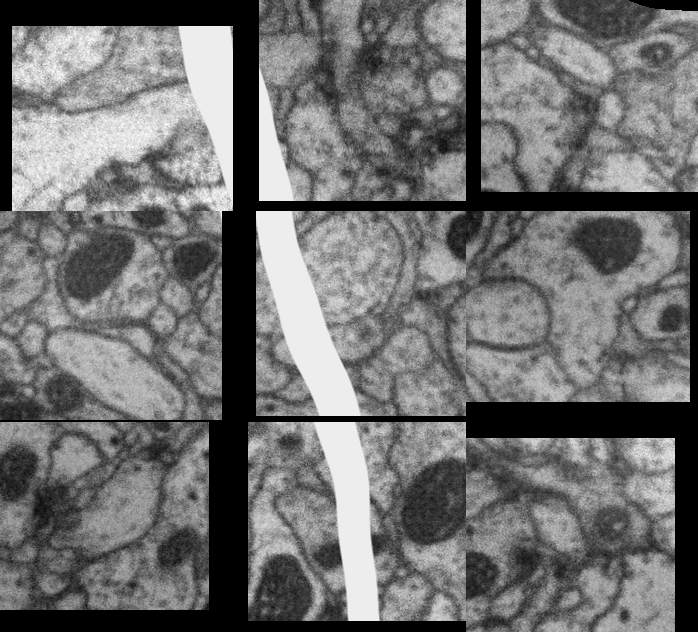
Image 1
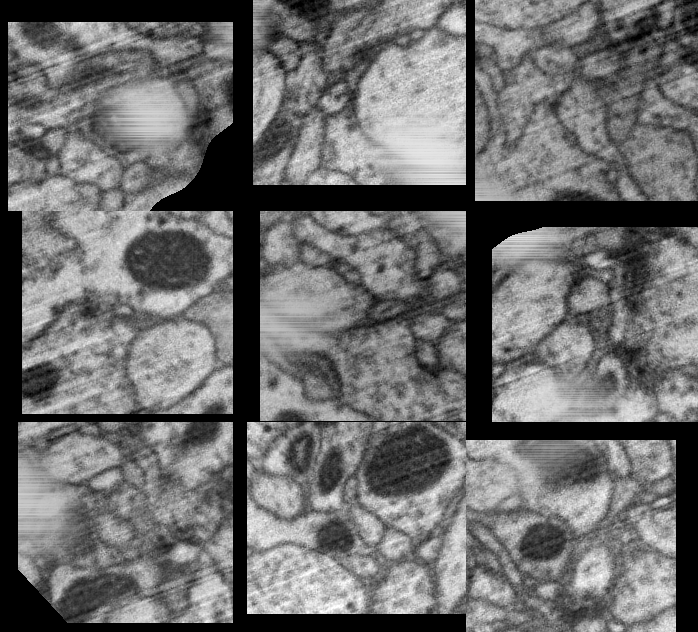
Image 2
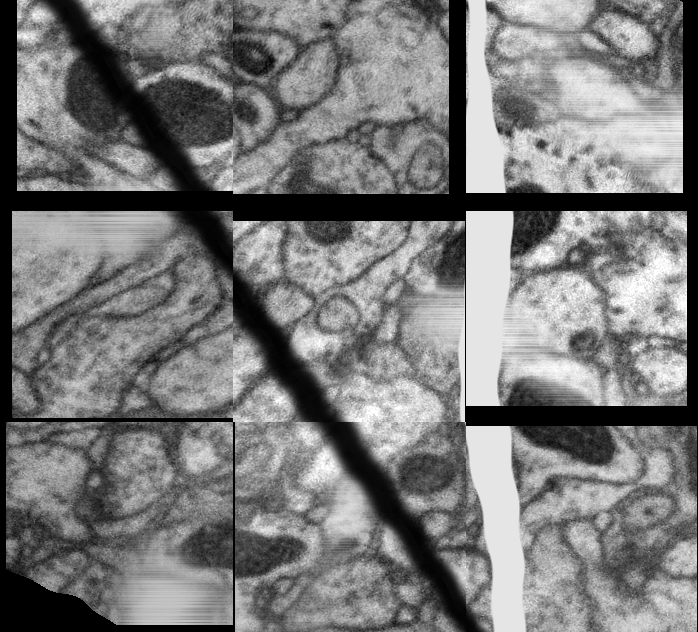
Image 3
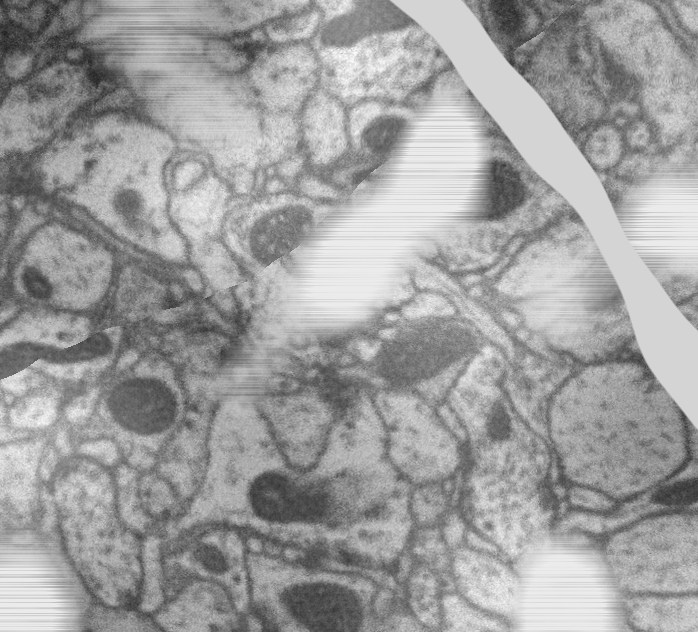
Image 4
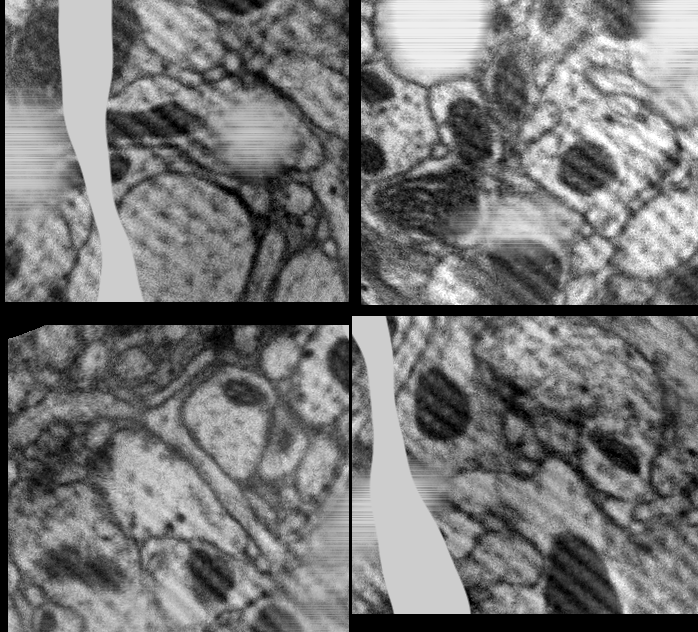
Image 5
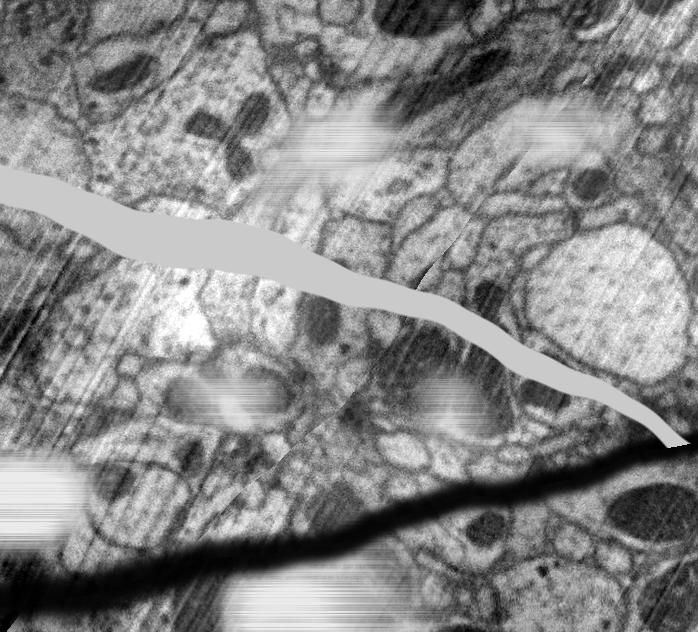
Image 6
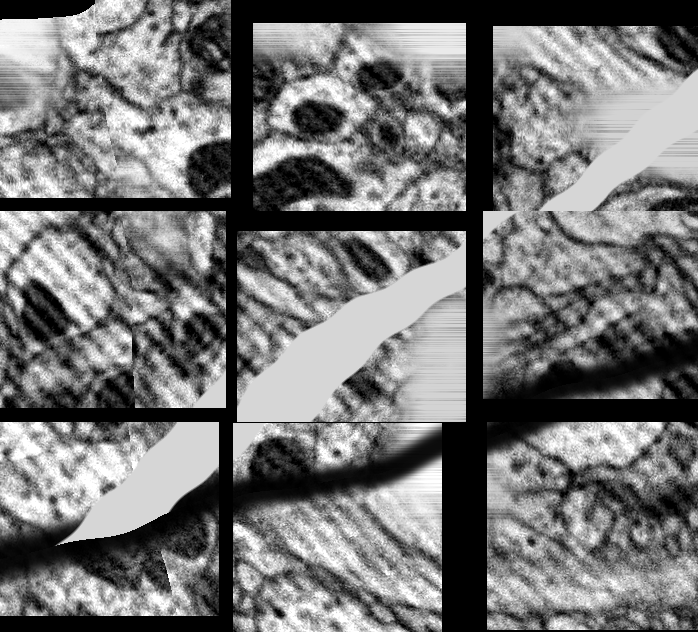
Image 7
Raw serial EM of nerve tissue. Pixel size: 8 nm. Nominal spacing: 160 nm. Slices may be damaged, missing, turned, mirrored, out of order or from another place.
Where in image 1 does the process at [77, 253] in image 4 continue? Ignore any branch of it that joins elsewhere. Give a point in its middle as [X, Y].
[511, 315]

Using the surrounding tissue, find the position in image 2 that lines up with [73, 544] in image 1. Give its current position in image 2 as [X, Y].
[394, 291]

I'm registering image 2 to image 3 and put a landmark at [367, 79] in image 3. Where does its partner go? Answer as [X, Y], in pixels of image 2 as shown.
[696, 322]

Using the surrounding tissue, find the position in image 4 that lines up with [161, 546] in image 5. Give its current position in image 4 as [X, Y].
[169, 175]

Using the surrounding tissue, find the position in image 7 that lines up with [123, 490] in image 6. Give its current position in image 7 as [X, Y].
[51, 306]

